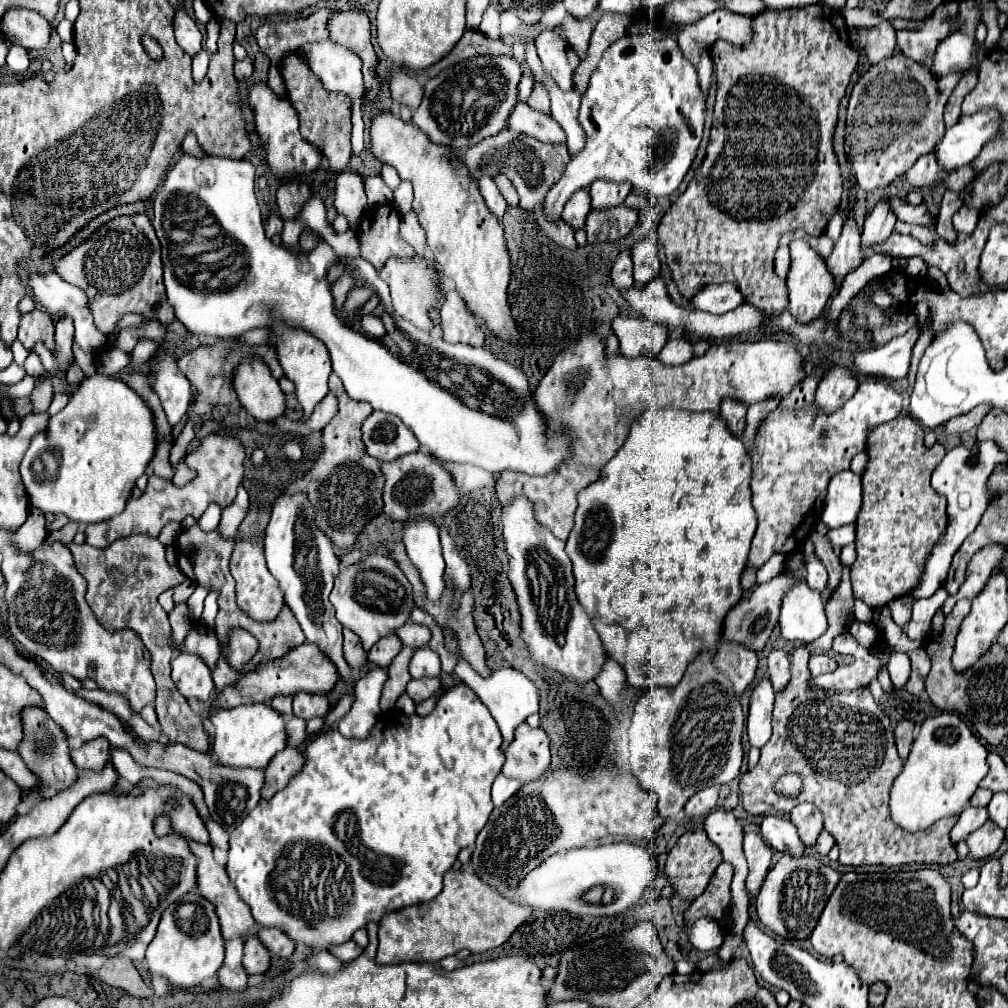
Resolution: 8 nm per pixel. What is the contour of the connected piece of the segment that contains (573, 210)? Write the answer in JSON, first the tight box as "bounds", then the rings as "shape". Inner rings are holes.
{"bounds":[563,188,591,230],"shape":[[[583,188],[583,190],[577,190],[569,202],[565,204],[565,210],[563,210],[563,220],[567,224],[571,224],[573,230],[579,230],[585,226],[585,218],[587,214],[591,212],[591,206],[589,206],[589,192]]]}

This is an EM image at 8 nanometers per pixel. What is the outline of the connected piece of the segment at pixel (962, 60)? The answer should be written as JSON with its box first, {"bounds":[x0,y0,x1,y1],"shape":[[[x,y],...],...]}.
{"bounds":[931,32,975,76],"shape":[[[953,32],[949,34],[941,44],[937,44],[933,52],[933,64],[931,70],[937,76],[949,74],[949,72],[967,72],[973,68],[975,60],[975,48],[973,48],[973,38]]]}

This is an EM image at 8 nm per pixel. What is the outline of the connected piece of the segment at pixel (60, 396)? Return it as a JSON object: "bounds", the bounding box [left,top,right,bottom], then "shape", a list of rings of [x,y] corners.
{"bounds":[47,392,69,416],"shape":[[[57,392],[57,394],[53,396],[53,402],[51,402],[51,406],[49,406],[47,412],[53,416],[53,414],[61,412],[61,410],[67,406],[67,402],[69,402],[69,394],[67,394],[67,392]]]}

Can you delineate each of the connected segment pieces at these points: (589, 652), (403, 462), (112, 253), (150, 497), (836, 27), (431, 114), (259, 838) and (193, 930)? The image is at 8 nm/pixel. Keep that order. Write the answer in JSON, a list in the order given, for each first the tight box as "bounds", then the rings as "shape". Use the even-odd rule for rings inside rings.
[{"bounds":[501,496,605,682],"shape":[[[515,496],[509,500],[509,504],[503,506],[501,520],[509,558],[509,580],[515,588],[521,610],[521,636],[527,642],[533,660],[575,682],[593,680],[599,666],[605,662],[605,652],[589,616],[577,604],[565,542],[557,540],[543,524],[537,524],[533,502],[527,496]]]},{"bounds":[381,450,465,522],"shape":[[[417,450],[413,454],[405,454],[405,456],[391,460],[391,462],[381,462],[381,470],[387,476],[385,490],[383,490],[383,502],[385,502],[383,512],[391,520],[405,522],[413,516],[429,516],[429,518],[445,516],[465,496],[457,488],[455,478],[443,466],[443,462],[423,450]]]},{"bounds":[53,214,175,334],"shape":[[[147,214],[117,216],[97,228],[77,248],[53,260],[55,272],[73,286],[79,286],[87,298],[95,318],[95,326],[111,334],[125,314],[141,314],[145,318],[175,322],[173,308],[169,308],[163,284],[161,244],[151,228]]]},{"bounds":[85,434,245,548],"shape":[[[219,434],[205,436],[201,440],[201,444],[197,446],[197,450],[193,450],[187,456],[187,466],[197,472],[197,476],[191,482],[177,488],[177,486],[173,486],[173,482],[165,482],[157,476],[151,476],[145,492],[139,498],[131,498],[129,504],[125,506],[125,512],[113,516],[111,520],[101,522],[101,524],[89,524],[85,528],[87,542],[95,548],[105,548],[111,542],[115,542],[117,538],[131,536],[131,534],[157,536],[161,532],[161,528],[171,520],[181,522],[185,516],[193,516],[199,520],[199,516],[205,512],[207,504],[211,504],[211,502],[217,502],[223,508],[229,506],[235,500],[237,486],[243,478],[243,470],[245,470],[243,460],[245,460],[245,448],[243,448],[241,440],[231,438],[231,436],[219,436]]]},{"bounds":[657,6,857,314],"shape":[[[805,6],[805,8],[759,12],[753,20],[753,40],[747,46],[739,48],[731,42],[717,40],[711,48],[711,58],[715,62],[715,74],[717,74],[717,106],[715,106],[715,114],[713,114],[713,128],[711,128],[711,140],[707,146],[707,156],[705,156],[703,164],[697,168],[697,172],[695,172],[695,176],[689,182],[685,192],[673,202],[669,212],[665,212],[665,216],[657,228],[659,242],[665,248],[667,264],[669,264],[673,278],[675,278],[675,282],[685,298],[691,298],[693,290],[697,290],[699,286],[733,282],[733,284],[737,284],[741,294],[751,304],[761,308],[765,314],[777,314],[781,310],[785,310],[787,302],[789,302],[785,282],[777,278],[775,266],[773,266],[777,244],[779,244],[781,236],[791,232],[791,230],[797,230],[797,228],[803,228],[809,236],[821,236],[825,232],[827,222],[831,220],[831,216],[837,212],[837,208],[841,204],[843,178],[841,178],[841,170],[839,170],[839,164],[837,164],[837,158],[833,152],[831,136],[833,136],[833,130],[837,124],[839,102],[845,94],[845,88],[849,84],[851,74],[857,68],[857,50],[849,42],[849,30],[847,30],[847,24],[843,20],[841,10],[833,10],[829,6]]]},{"bounds":[415,56,521,150],"shape":[[[477,56],[477,58],[469,58],[465,62],[459,62],[451,68],[445,68],[443,72],[439,72],[439,76],[429,78],[425,82],[423,102],[415,110],[415,124],[421,124],[421,130],[427,132],[435,144],[447,144],[453,150],[469,148],[469,146],[473,146],[473,144],[489,138],[489,136],[499,134],[505,128],[505,120],[511,114],[513,106],[517,104],[519,78],[521,78],[521,64],[515,58],[505,58],[505,56]],[[475,104],[477,104],[477,110],[479,108],[483,110],[481,124],[477,124],[473,120]]]},{"bounds":[227,682,505,952],"shape":[[[463,682],[451,686],[437,702],[435,710],[427,716],[405,716],[403,712],[385,712],[369,732],[365,740],[349,740],[339,734],[337,728],[327,732],[319,732],[315,740],[307,742],[305,768],[289,782],[287,788],[277,792],[269,800],[261,800],[237,826],[237,830],[229,836],[229,856],[227,856],[227,876],[235,884],[243,902],[249,904],[253,918],[261,928],[281,928],[291,940],[305,944],[307,948],[319,952],[329,950],[331,946],[343,944],[351,940],[353,932],[367,926],[369,922],[379,922],[385,914],[395,912],[397,908],[407,908],[413,904],[429,902],[441,892],[443,874],[453,866],[457,860],[459,850],[475,846],[475,838],[481,828],[487,824],[489,814],[493,810],[491,802],[491,784],[501,772],[505,764],[505,754],[501,752],[501,732],[497,722],[487,712],[487,706],[479,700],[479,696]]]},{"bounds":[145,892,223,988],"shape":[[[189,892],[181,898],[181,904],[175,902],[163,912],[157,934],[147,946],[145,960],[151,974],[163,976],[175,986],[193,988],[205,978],[217,976],[217,970],[223,964],[223,954],[223,936],[213,904],[209,904],[201,894]]]}]

